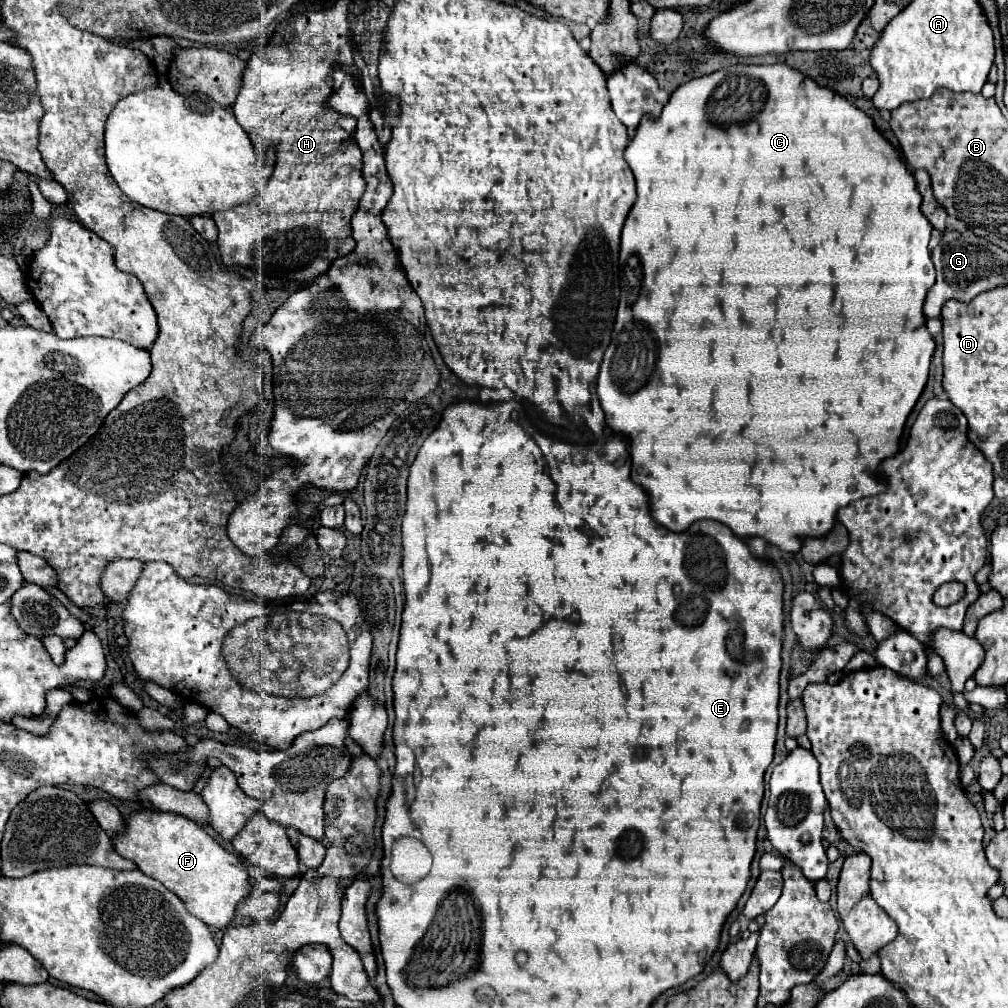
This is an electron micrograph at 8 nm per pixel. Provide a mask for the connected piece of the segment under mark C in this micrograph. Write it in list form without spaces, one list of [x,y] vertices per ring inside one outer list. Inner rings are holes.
[[[736,64],[736,66],[716,70],[708,76],[700,76],[700,78],[694,78],[694,80],[678,86],[672,92],[666,106],[662,108],[660,116],[656,116],[656,118],[644,116],[642,118],[642,122],[636,130],[636,136],[626,146],[626,162],[632,168],[632,174],[636,178],[638,198],[636,198],[636,202],[634,202],[634,206],[632,206],[632,210],[624,222],[624,228],[622,228],[622,244],[620,244],[620,290],[622,290],[622,294],[620,294],[618,316],[616,316],[616,324],[614,324],[614,332],[612,332],[612,342],[604,352],[604,360],[600,364],[600,374],[598,374],[598,398],[600,398],[602,410],[606,414],[606,424],[614,432],[622,432],[630,438],[630,444],[632,444],[632,450],[630,450],[632,472],[630,472],[630,476],[648,494],[650,512],[652,512],[652,518],[656,522],[660,522],[662,526],[666,526],[674,532],[682,532],[682,530],[686,530],[686,526],[690,526],[696,520],[712,518],[712,520],[726,524],[736,536],[742,536],[742,538],[744,536],[760,536],[766,542],[776,544],[784,552],[798,552],[802,536],[822,536],[830,530],[830,526],[834,524],[834,516],[836,516],[838,508],[848,506],[850,502],[854,502],[858,498],[876,496],[886,488],[886,484],[882,480],[876,480],[878,478],[876,476],[878,464],[884,458],[894,456],[898,452],[898,440],[902,436],[906,418],[912,412],[912,408],[914,408],[916,400],[920,398],[920,394],[926,386],[926,380],[928,380],[928,368],[930,368],[930,360],[932,360],[936,344],[934,344],[928,328],[924,328],[924,330],[918,330],[918,328],[926,326],[922,306],[924,306],[926,292],[934,284],[934,264],[932,264],[930,250],[928,250],[928,242],[930,242],[933,227],[930,220],[920,210],[922,196],[916,188],[916,178],[908,170],[900,148],[890,144],[878,132],[878,128],[866,116],[864,110],[854,106],[850,100],[846,100],[846,96],[836,94],[834,90],[828,90],[826,86],[816,84],[812,78],[806,78],[802,72],[792,70],[790,66],[784,66],[784,64],[774,64],[774,66]]]

